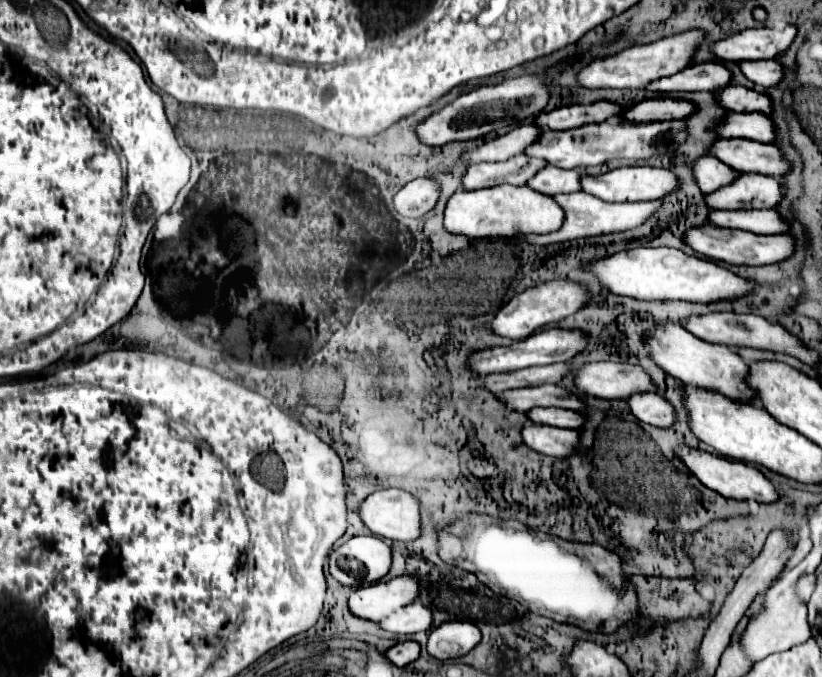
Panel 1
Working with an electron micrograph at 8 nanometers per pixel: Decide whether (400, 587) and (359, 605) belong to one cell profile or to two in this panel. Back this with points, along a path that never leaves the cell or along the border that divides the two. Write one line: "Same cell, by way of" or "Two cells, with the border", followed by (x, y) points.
Same cell, by way of (379, 594)

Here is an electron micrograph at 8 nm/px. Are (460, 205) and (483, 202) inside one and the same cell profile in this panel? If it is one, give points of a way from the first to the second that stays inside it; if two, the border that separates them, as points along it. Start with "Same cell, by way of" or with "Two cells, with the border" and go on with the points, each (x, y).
Same cell, by way of (471, 205)

